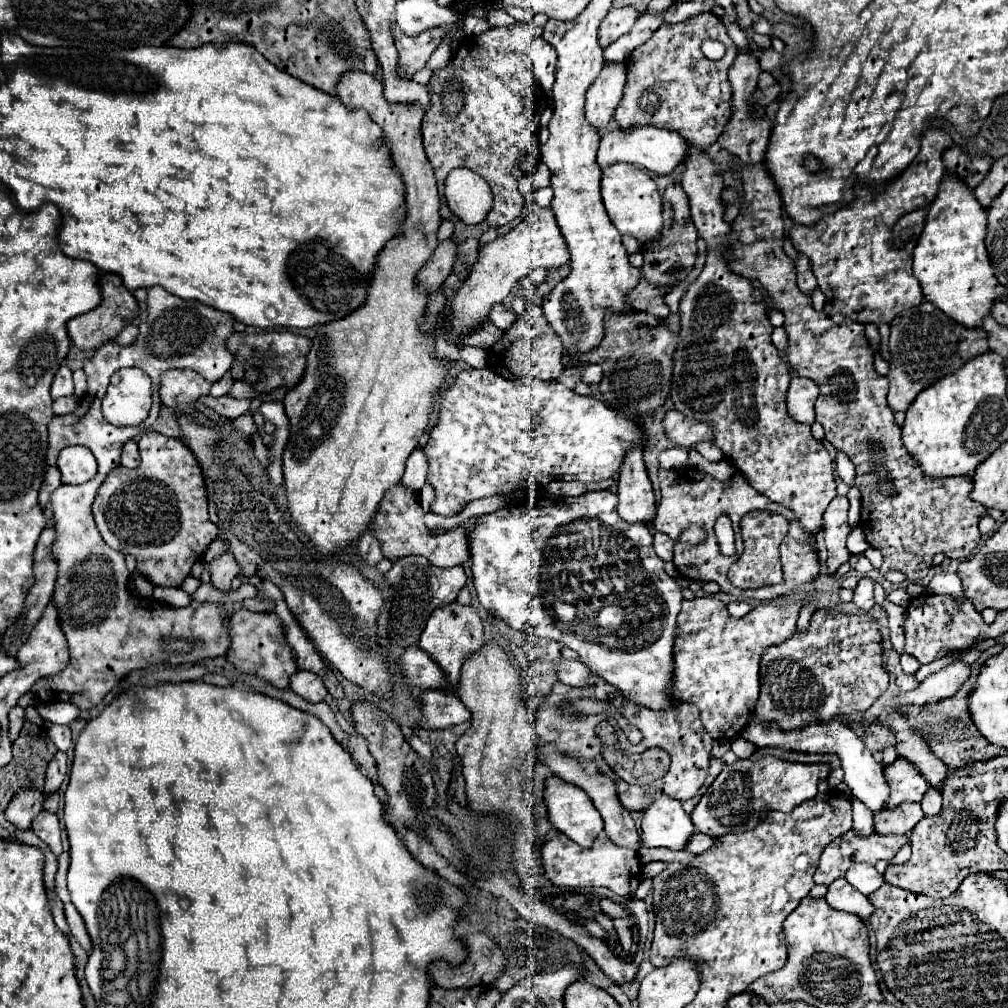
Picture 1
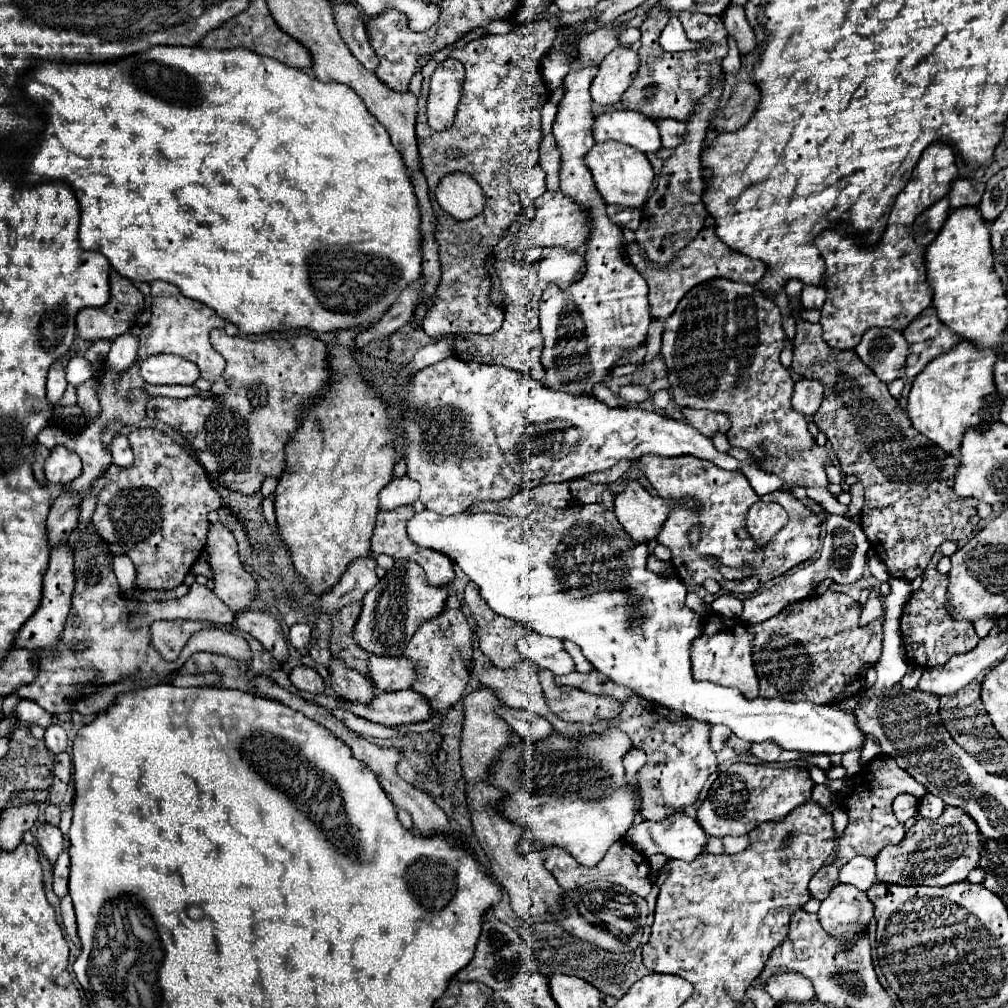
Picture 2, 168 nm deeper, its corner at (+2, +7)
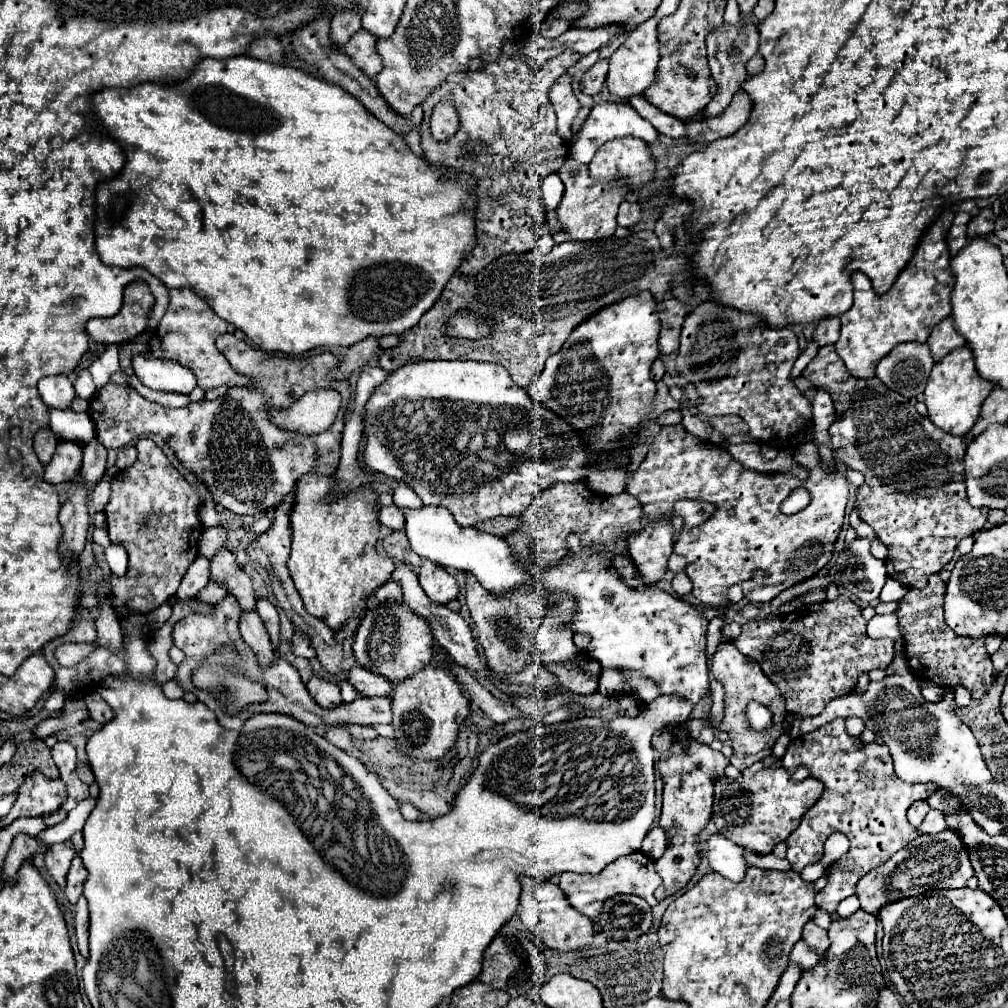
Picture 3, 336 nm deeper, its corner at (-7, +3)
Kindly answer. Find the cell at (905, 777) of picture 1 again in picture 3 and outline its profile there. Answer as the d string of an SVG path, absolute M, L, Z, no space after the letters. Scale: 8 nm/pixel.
M844 719L828 723L824 729L816 729L808 735L794 739L782 757L782 765L788 771L808 767L810 777L824 783L824 797L814 809L814 817L804 817L800 829L786 841L788 861L792 865L794 843L824 843L830 833L840 831L850 839L850 851L838 861L828 865L828 883L824 891L816 895L816 905L828 913L836 911L838 903L856 893L856 883L868 871L884 865L896 851L904 849L918 837L918 831L908 823L906 811L918 799L928 799L936 785L908 785L900 781L892 769L892 759L868 759L868 747L862 751L858 737L846 733Z

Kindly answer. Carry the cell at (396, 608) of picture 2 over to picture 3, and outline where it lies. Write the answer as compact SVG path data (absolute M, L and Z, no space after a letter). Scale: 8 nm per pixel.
M382 603L378 609L368 609L354 635L354 657L360 667L392 681L400 683L416 675L432 659L432 635L428 625L414 617L410 609L398 603Z

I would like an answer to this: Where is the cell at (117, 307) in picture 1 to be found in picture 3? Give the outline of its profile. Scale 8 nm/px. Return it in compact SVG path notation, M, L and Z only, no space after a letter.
M132 281L124 291L122 309L108 319L90 319L86 325L88 335L104 345L128 343L136 339L148 323L154 307L154 295L144 281Z

